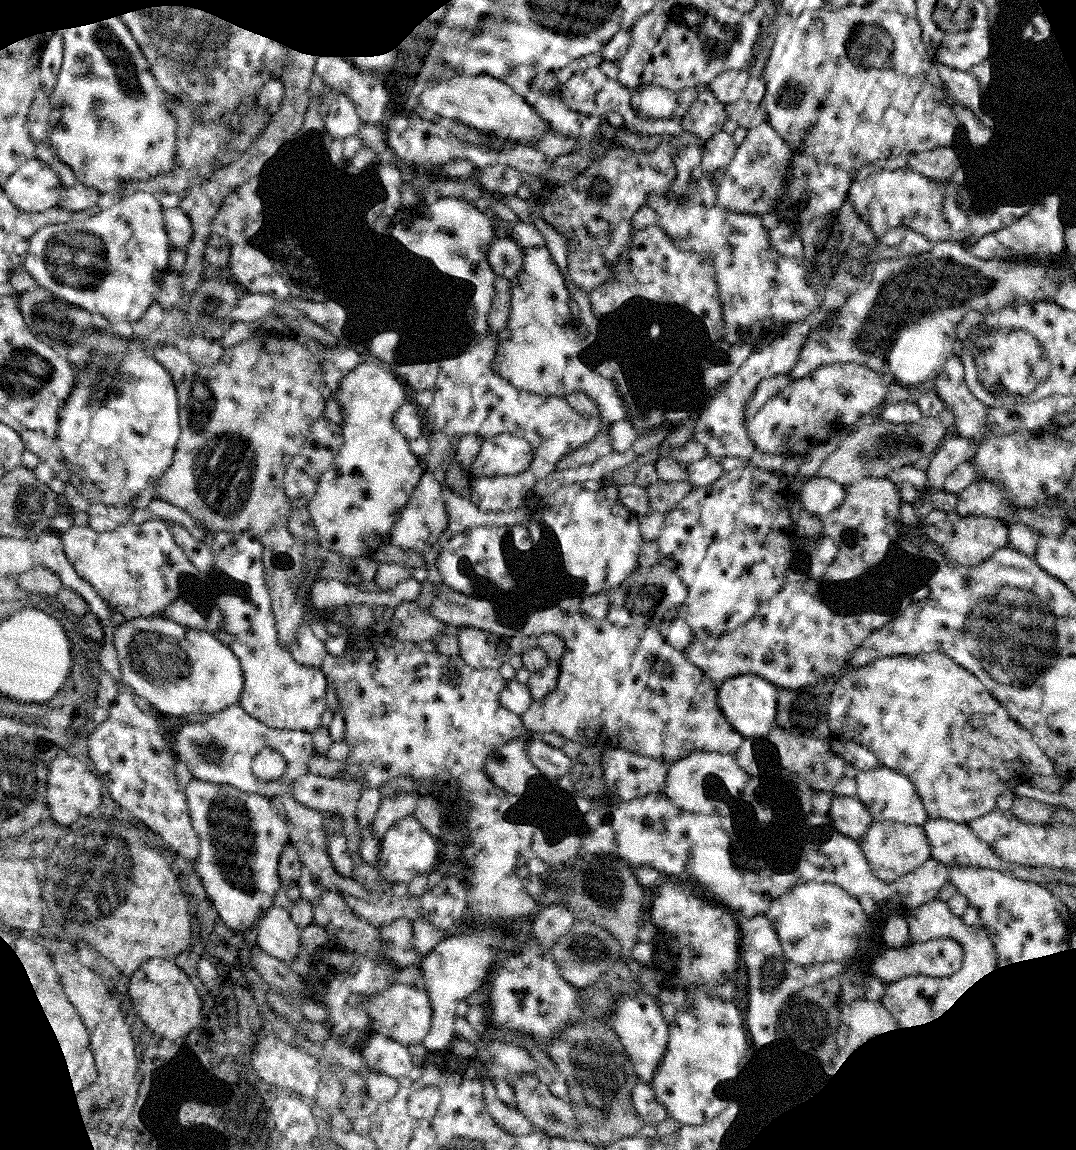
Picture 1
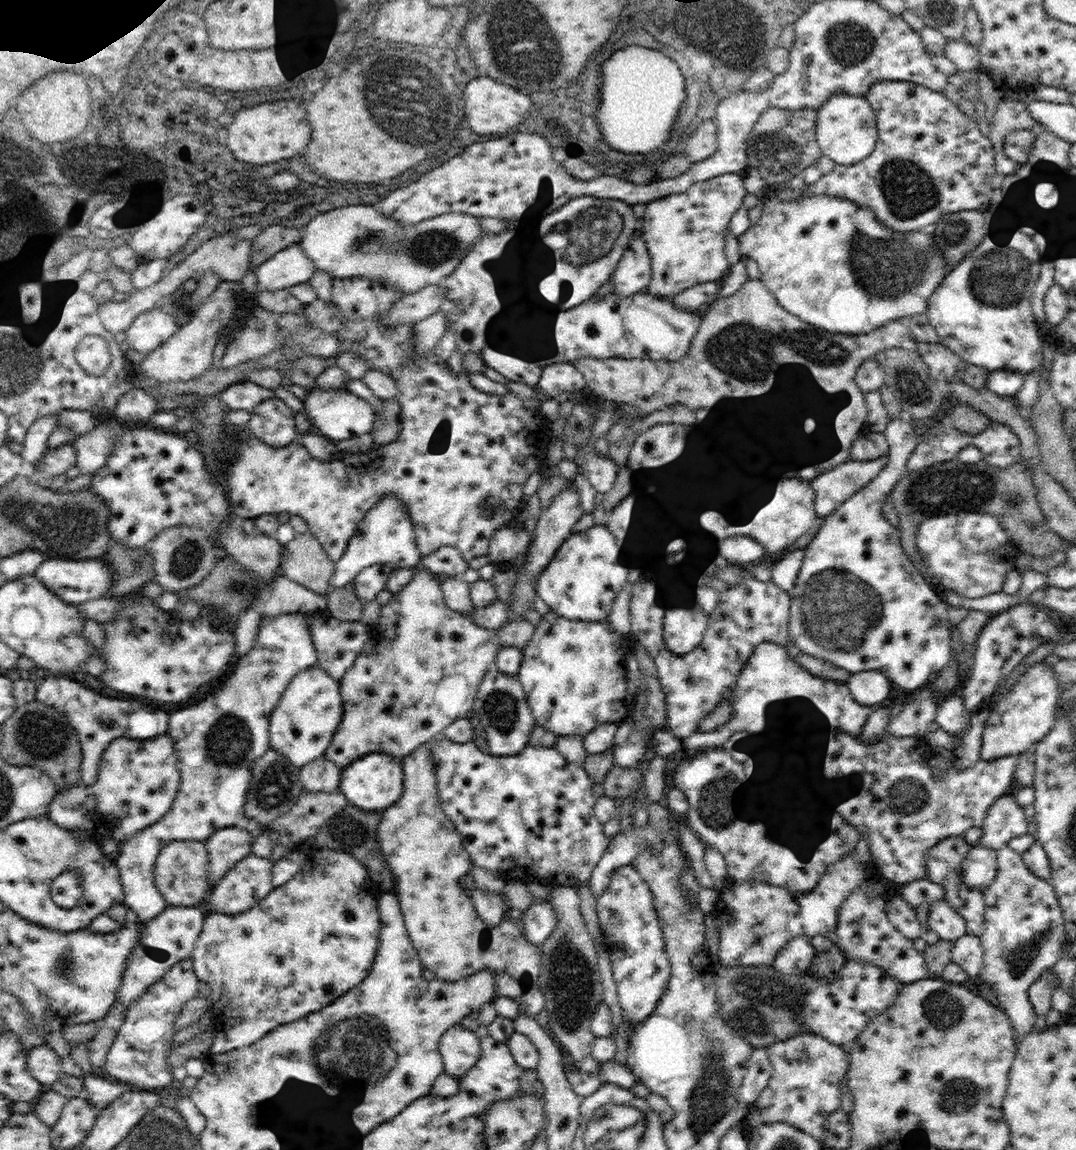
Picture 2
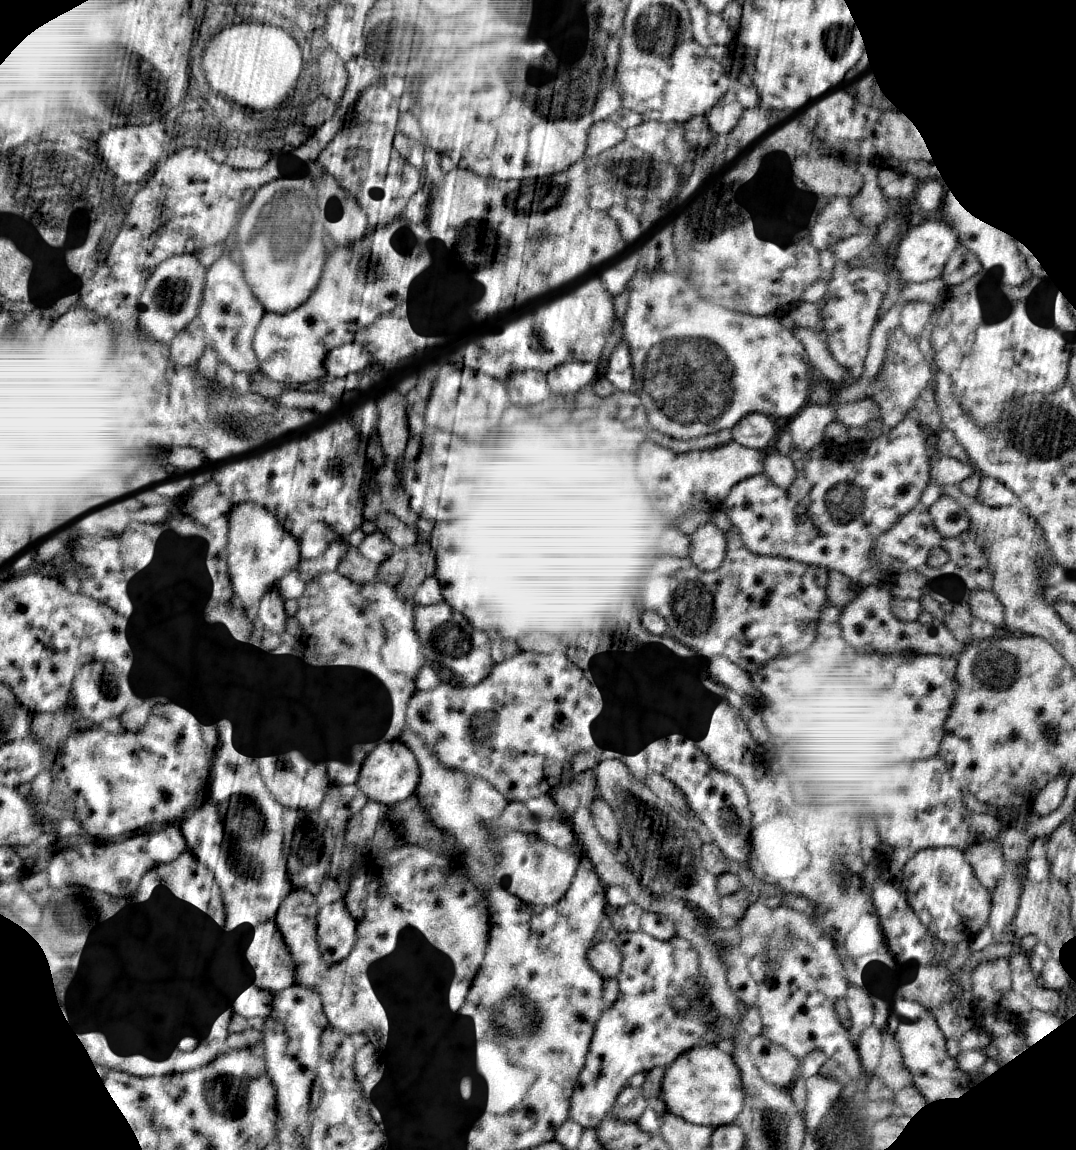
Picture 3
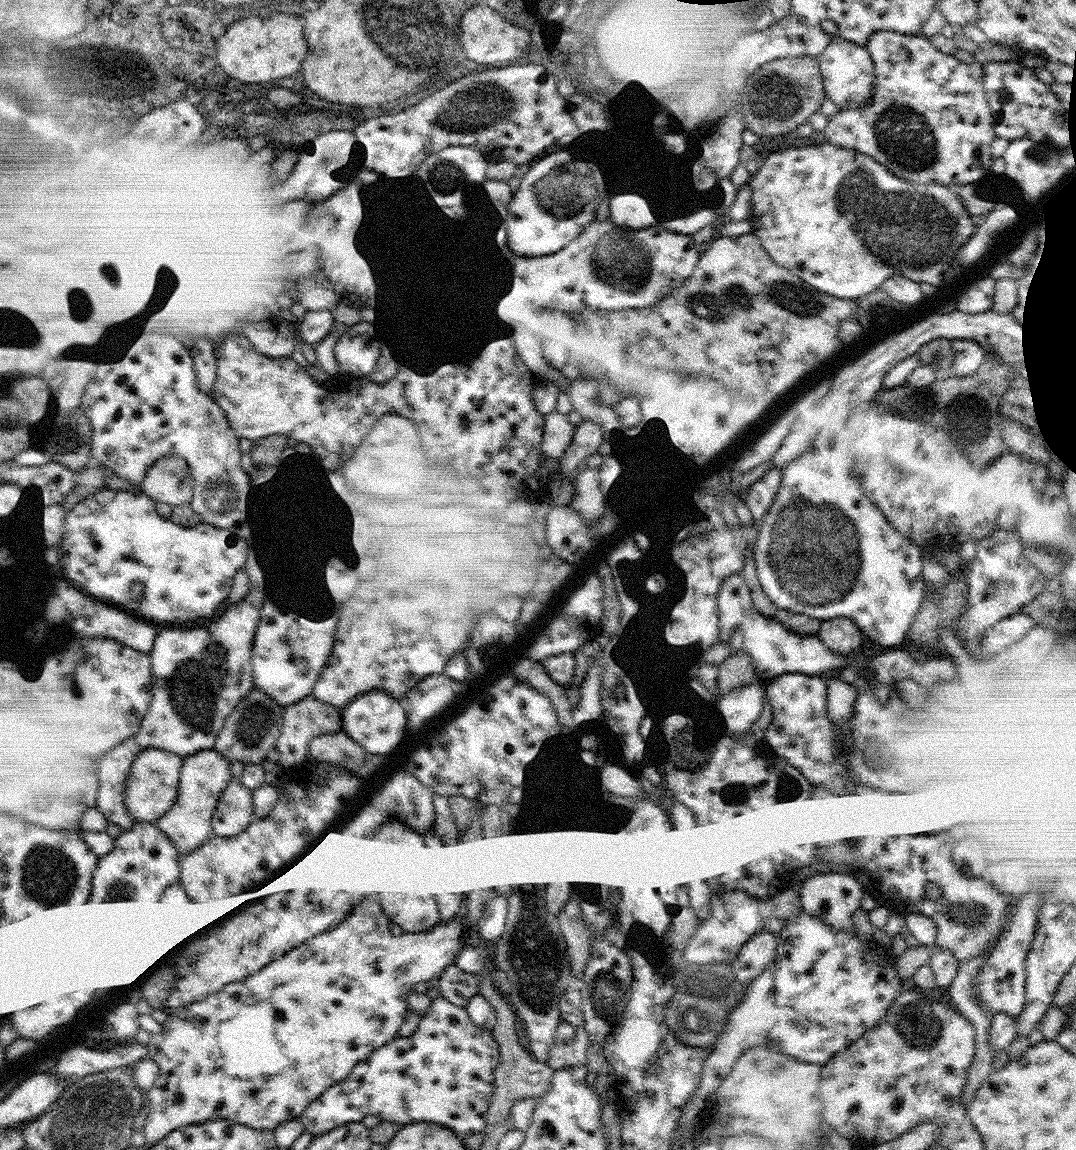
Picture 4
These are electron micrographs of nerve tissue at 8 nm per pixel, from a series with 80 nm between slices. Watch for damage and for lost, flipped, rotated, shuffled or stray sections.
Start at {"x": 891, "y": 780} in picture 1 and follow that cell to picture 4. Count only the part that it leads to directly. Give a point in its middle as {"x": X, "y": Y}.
{"x": 236, "y": 809}

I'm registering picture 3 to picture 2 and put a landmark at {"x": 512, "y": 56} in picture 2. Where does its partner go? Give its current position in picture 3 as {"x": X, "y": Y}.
{"x": 123, "y": 98}

